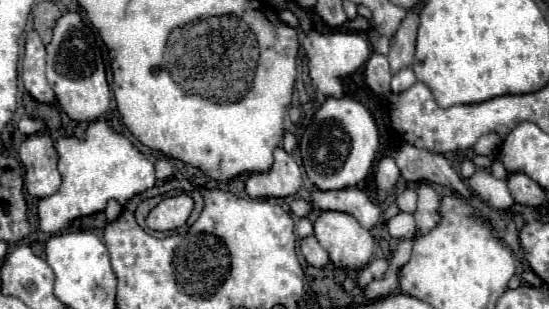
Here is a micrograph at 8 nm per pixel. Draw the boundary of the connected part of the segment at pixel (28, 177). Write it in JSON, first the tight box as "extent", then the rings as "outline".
{"extent":[19,136,61,198],"outline":[[[29,136],[19,148],[19,158],[25,166],[25,188],[35,198],[51,196],[61,186],[53,142],[51,136]]]}

